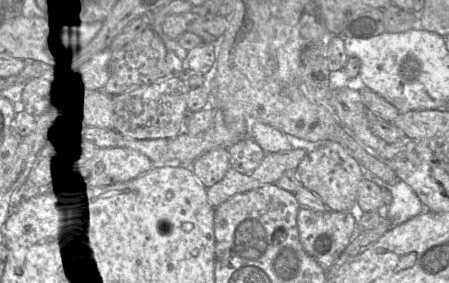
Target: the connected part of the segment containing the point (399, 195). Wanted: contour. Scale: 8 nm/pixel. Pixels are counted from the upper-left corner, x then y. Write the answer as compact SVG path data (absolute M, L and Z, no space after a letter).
M359 164L364 179L376 183L379 187L387 189L392 197L386 219L392 226L400 225L424 211L424 205L414 191L402 180L389 184L367 168Z

